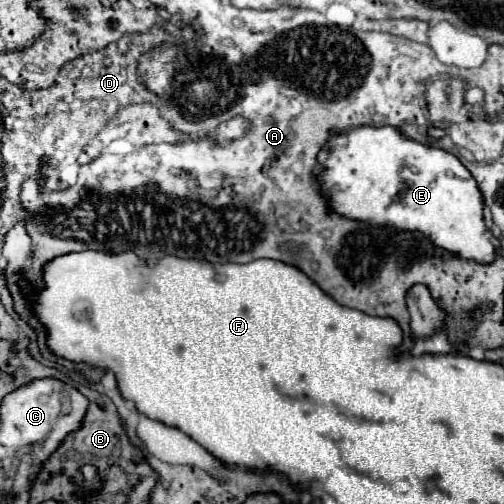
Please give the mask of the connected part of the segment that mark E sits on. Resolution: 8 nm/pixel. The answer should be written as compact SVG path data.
M384 125L380 129L358 127L346 131L346 135L330 135L316 161L322 165L322 173L318 175L322 185L320 193L326 197L328 209L334 213L354 221L364 221L374 227L388 225L396 233L420 231L432 243L436 243L436 247L466 261L488 265L496 259L498 247L494 245L494 233L484 219L482 193L470 171L452 153L420 145L404 137L396 127Z

